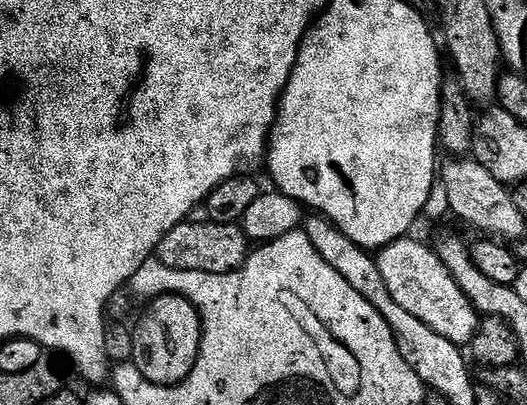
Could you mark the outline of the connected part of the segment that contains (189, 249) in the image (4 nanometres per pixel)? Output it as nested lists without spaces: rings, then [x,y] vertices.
[[[189,219],[174,227],[156,248],[155,256],[166,267],[182,271],[206,271],[207,273],[235,273],[243,270],[248,260],[250,242],[239,224],[216,225],[207,219]]]

